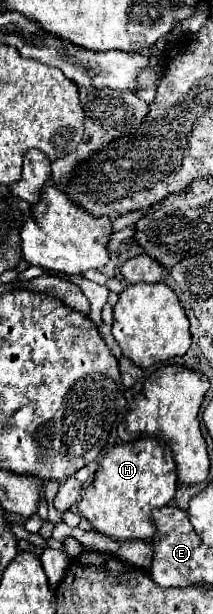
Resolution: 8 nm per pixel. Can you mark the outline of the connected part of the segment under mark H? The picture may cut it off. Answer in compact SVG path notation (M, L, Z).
M140 438L128 444L118 444L104 454L94 482L84 490L78 502L78 512L94 530L118 542L138 538L150 540L156 530L152 510L170 504L176 496L176 488L178 476L170 446L158 438Z

